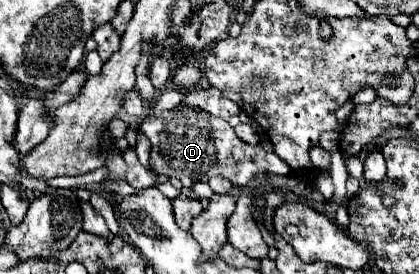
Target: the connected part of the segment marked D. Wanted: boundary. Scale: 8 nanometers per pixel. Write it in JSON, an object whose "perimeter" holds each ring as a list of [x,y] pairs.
{"perimeter":[[[191,107],[163,111],[159,117],[145,119],[141,127],[151,141],[151,167],[159,175],[177,175],[183,187],[193,187],[197,181],[209,181],[215,175],[229,179],[235,187],[243,187],[257,173],[291,173],[287,163],[283,163],[283,159],[279,159],[275,153],[269,153],[259,145],[243,143],[227,121],[203,115],[203,111],[191,111]]]}

